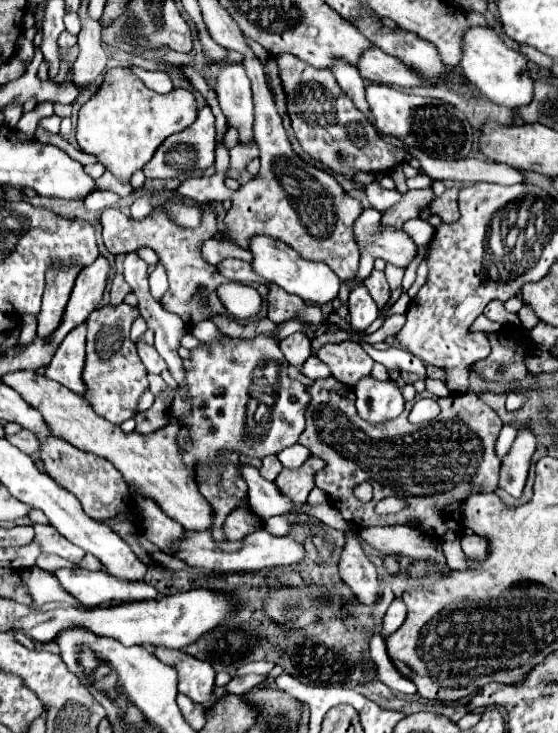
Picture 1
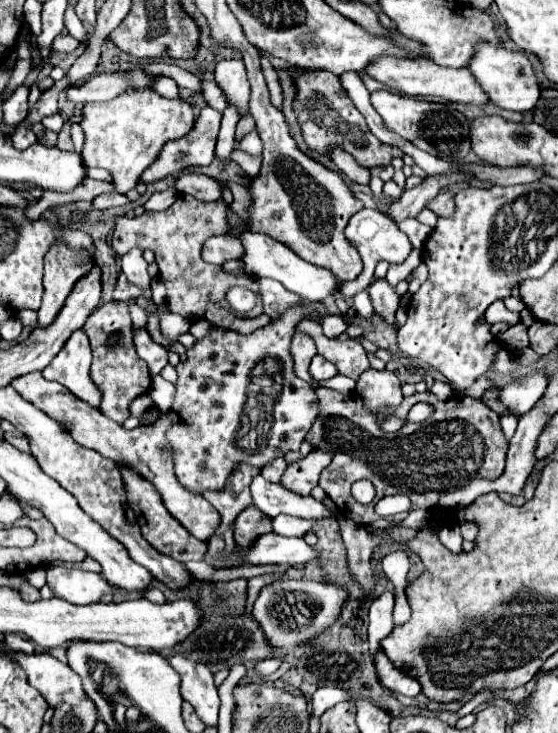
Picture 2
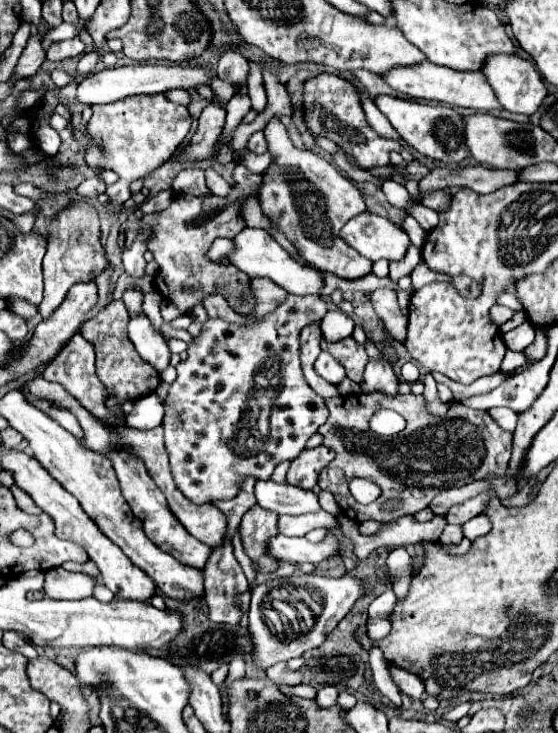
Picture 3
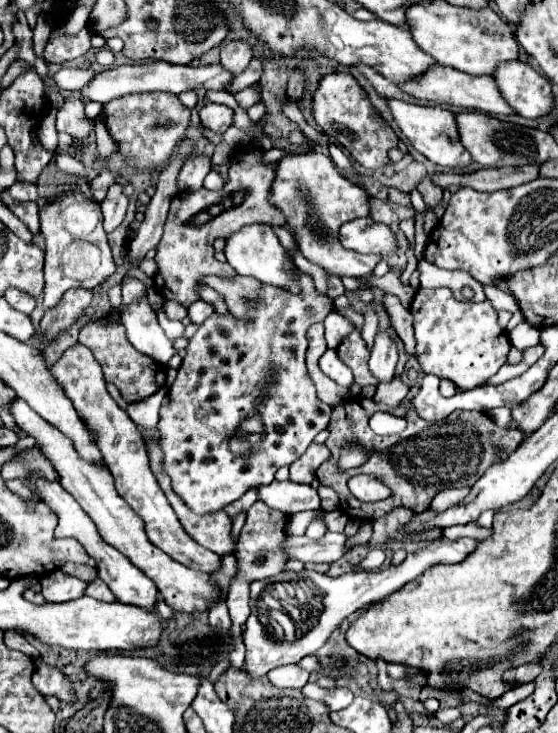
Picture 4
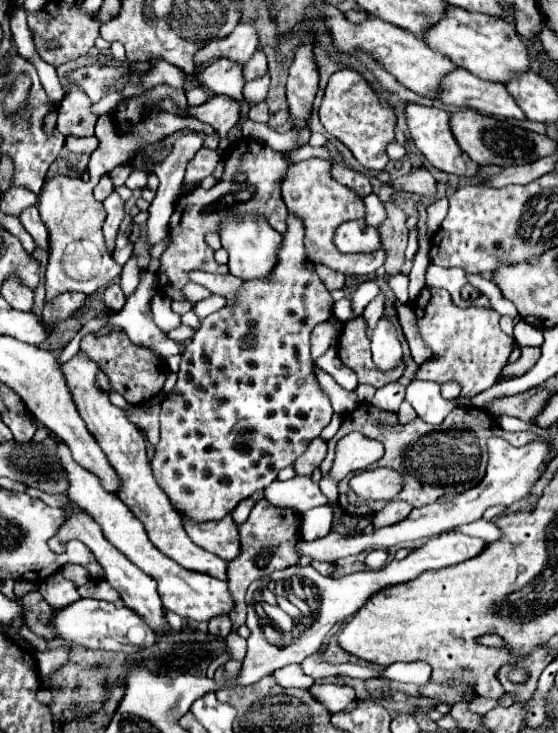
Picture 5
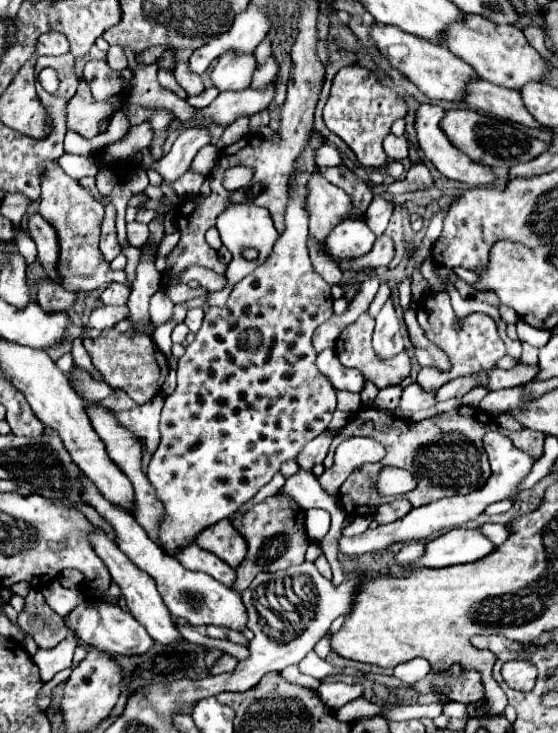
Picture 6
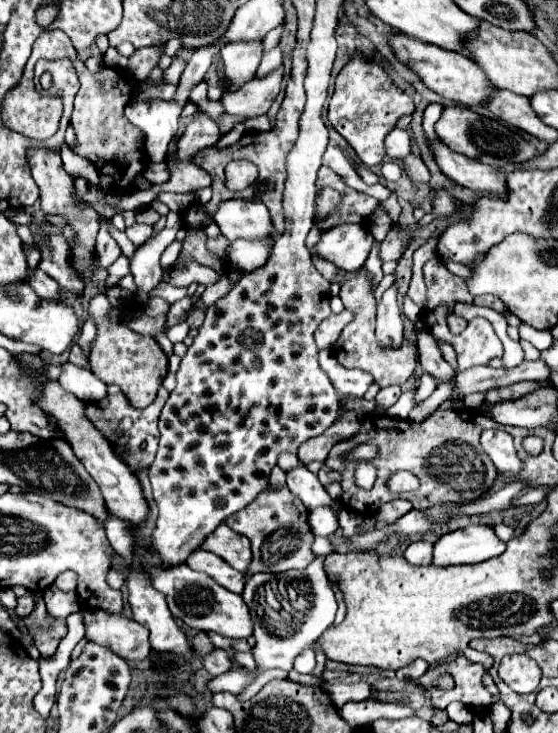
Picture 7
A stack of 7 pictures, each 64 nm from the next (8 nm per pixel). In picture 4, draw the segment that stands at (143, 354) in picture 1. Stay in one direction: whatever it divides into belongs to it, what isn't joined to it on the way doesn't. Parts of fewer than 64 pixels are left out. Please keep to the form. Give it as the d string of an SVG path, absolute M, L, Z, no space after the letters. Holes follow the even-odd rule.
M146 298L136 304L124 306L120 320L126 326L126 334L132 346L144 356L156 360L160 366L166 366L168 360L176 354L172 340L166 338Z

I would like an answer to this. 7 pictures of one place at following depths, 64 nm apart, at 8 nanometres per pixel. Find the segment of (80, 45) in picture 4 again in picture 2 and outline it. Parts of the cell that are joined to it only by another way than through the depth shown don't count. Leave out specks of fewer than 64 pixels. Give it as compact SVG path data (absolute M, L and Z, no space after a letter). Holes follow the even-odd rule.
M60 34L58 40L52 44L52 50L54 52L72 52L72 50L76 50L78 44L80 42L76 38L72 38L70 34Z

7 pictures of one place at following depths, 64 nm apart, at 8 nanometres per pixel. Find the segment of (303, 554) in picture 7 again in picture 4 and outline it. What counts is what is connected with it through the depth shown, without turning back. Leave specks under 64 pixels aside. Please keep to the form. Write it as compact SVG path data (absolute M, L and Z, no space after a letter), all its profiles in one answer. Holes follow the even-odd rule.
M256 502L248 512L246 512L246 524L240 532L240 540L238 540L238 554L236 554L236 560L238 560L238 576L232 580L230 584L230 592L228 592L228 610L230 610L230 618L232 618L232 636L234 640L238 642L234 646L234 652L230 652L230 666L236 668L236 670L242 670L244 666L244 644L242 644L242 624L246 622L246 618L250 616L250 606L248 606L248 600L250 600L250 582L254 580L262 580L262 578L268 578L268 576L274 576L278 572L284 570L284 564L288 560L288 556L280 550L280 544L284 540L284 524L286 524L286 518L282 512L276 512L272 508L268 508L264 502Z

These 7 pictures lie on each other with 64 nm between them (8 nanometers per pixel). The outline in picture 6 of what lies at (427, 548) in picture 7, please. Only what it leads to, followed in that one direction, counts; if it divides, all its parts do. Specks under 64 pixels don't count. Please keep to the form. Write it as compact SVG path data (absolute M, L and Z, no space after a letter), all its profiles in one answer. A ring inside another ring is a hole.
M408 542L408 544L404 544L404 548L400 550L400 554L396 556L396 562L400 562L400 564L412 562L412 560L416 560L416 556L420 558L422 552L424 552L424 544L420 544L420 542Z

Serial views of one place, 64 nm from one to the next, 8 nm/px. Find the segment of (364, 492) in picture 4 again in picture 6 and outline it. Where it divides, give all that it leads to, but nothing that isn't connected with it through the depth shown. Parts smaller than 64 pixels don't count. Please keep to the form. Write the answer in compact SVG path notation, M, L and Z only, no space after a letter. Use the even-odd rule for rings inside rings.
M386 466L378 472L378 480L374 484L374 490L380 496L400 496L414 488L412 474L404 469Z

